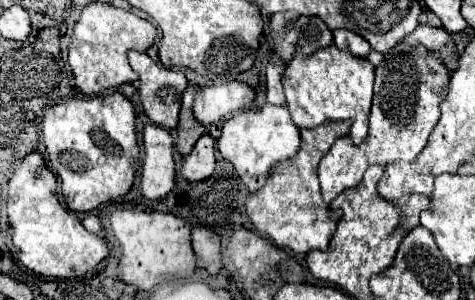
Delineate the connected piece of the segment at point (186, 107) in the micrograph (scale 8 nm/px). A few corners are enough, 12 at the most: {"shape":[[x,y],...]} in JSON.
{"shape":[[187,86],[175,148],[189,154],[205,134],[205,126],[193,116],[197,88]]}

